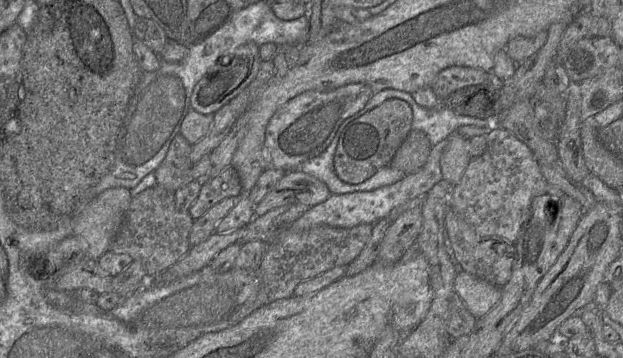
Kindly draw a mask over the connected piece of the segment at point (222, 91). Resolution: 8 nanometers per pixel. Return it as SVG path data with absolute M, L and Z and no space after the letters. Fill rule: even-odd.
M250 42L221 57L210 72L195 85L190 98L191 109L203 115L213 115L242 92L258 73L262 62L259 49L260 46Z

